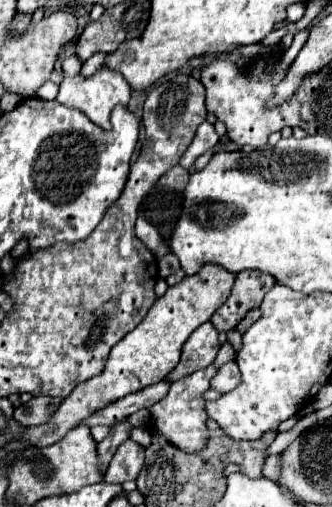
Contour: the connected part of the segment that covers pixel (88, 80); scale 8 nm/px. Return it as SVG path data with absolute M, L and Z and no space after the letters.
M100 69L96 71L96 75L90 75L90 77L84 77L82 73L74 75L74 77L64 77L62 83L60 83L60 91L58 91L58 101L66 107L72 107L72 109L80 109L82 113L86 113L96 125L108 129L110 125L110 111L122 103L126 105L128 99L130 99L130 85L128 81L124 79L124 75L120 71L114 71L114 69Z

